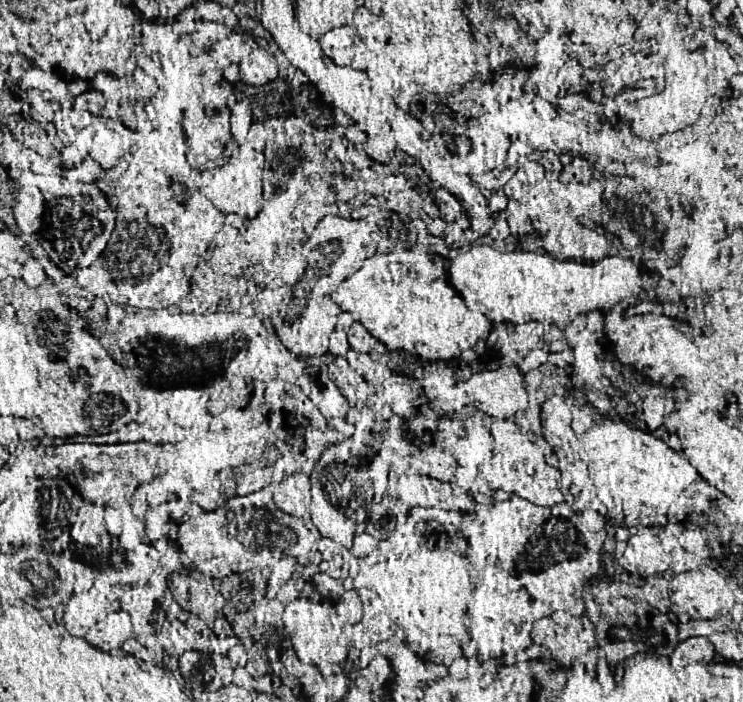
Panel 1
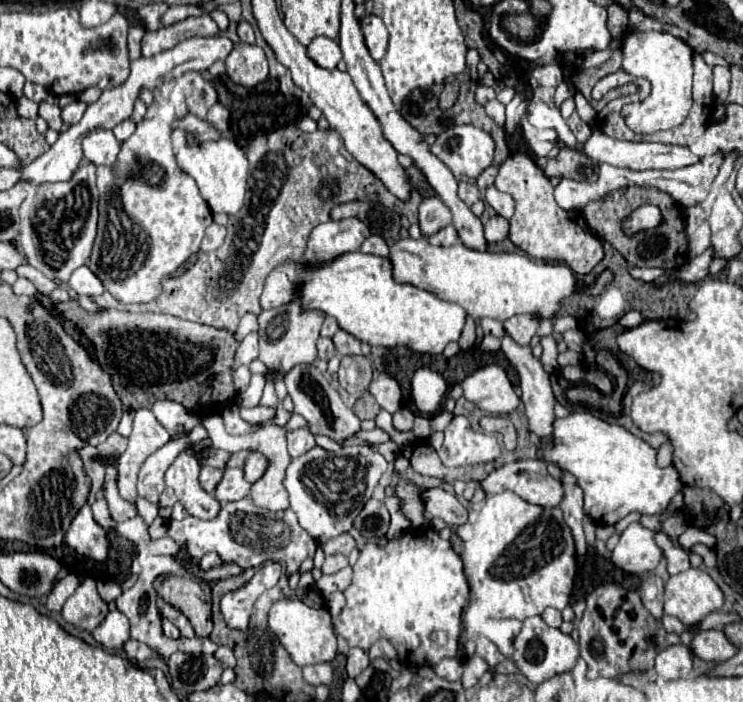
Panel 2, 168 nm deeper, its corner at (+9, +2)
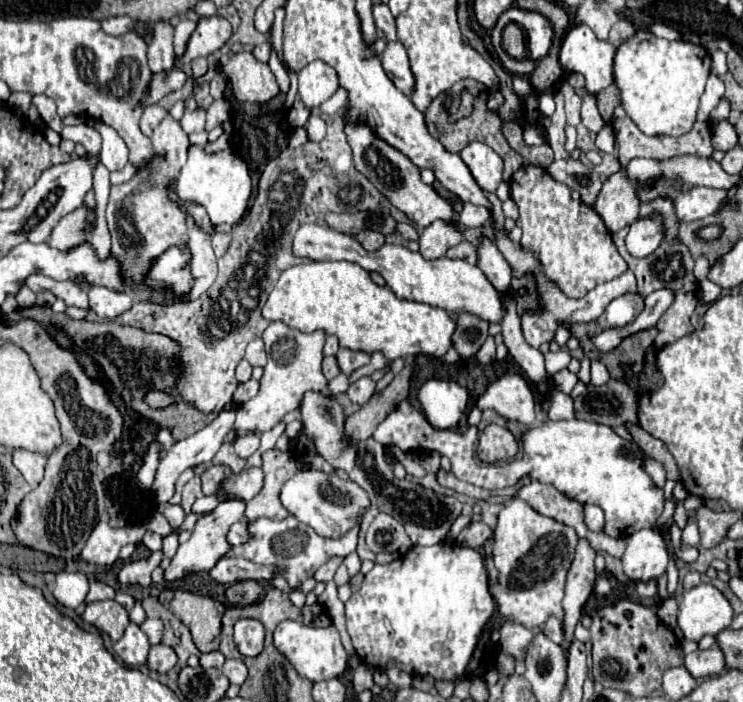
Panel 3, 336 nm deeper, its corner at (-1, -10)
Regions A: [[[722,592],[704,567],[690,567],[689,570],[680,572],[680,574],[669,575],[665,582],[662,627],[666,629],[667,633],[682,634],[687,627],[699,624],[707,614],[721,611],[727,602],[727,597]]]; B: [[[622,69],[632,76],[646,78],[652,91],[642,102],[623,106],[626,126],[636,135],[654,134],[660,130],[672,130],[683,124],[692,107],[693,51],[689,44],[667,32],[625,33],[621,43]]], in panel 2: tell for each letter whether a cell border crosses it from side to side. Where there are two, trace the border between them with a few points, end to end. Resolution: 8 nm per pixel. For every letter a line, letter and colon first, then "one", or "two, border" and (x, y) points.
A: two, border (663, 615), (674, 615), (686, 627)
B: one

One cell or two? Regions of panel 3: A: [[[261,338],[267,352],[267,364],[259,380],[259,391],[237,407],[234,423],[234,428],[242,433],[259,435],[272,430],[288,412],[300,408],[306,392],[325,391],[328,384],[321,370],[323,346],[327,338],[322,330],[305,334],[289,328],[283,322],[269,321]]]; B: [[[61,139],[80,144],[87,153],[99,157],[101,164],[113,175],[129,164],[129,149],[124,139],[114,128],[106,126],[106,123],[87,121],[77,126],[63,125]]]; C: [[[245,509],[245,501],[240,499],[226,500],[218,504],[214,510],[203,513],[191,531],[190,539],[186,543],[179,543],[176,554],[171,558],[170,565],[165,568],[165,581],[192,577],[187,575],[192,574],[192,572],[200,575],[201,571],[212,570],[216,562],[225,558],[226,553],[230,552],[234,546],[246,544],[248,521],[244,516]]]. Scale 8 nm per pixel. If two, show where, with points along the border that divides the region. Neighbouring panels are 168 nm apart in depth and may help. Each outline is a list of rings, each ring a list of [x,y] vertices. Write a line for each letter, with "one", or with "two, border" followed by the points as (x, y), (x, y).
A: one
B: two, border (91, 122), (100, 137), (99, 156)
C: two, border (244, 519), (235, 522), (226, 533), (227, 541), (233, 546)

